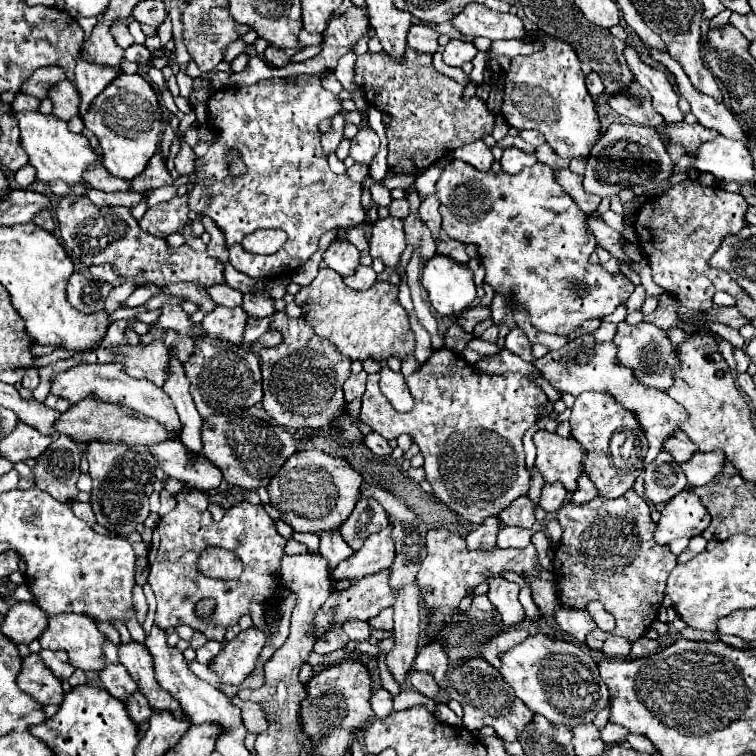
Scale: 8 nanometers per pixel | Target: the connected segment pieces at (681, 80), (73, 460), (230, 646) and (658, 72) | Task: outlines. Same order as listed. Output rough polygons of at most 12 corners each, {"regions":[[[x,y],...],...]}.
{"regions":[[[668,53],[650,55],[674,73],[678,93],[690,103],[698,123],[748,145],[724,101],[696,91],[682,65]],[[54,437],[34,467],[36,487],[56,501],[78,495],[80,451]],[[250,627],[220,649],[210,669],[222,685],[252,673],[266,633]],[[624,47],[634,79],[650,93],[666,123],[682,121],[678,93],[662,69]]]}

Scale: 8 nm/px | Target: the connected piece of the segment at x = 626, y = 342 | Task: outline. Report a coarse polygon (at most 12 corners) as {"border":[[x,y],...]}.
{"border":[[620,321],[616,363],[668,391],[676,345],[646,321]]}

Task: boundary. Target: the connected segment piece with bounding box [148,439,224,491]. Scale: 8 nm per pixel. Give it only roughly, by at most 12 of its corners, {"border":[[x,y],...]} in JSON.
{"border":[[180,439],[148,449],[164,473],[208,491],[224,481],[202,455],[188,455]]}

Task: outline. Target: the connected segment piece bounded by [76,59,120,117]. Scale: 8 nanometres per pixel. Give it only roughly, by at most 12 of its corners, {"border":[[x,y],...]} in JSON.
{"border":[[76,63],[80,117],[94,97],[120,73],[110,67]]}

